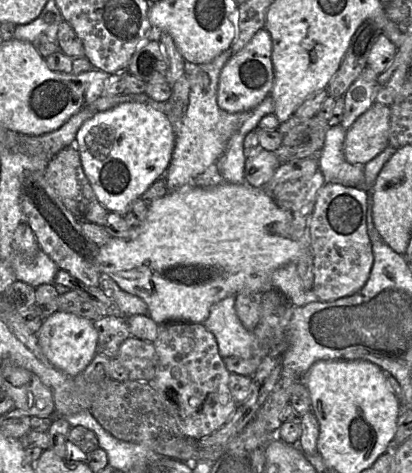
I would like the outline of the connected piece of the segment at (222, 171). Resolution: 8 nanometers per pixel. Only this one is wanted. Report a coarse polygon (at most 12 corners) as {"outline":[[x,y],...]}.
{"outline":[[228,48],[185,62],[184,115],[164,175],[168,191],[246,183],[244,139],[274,113],[218,106]]}

